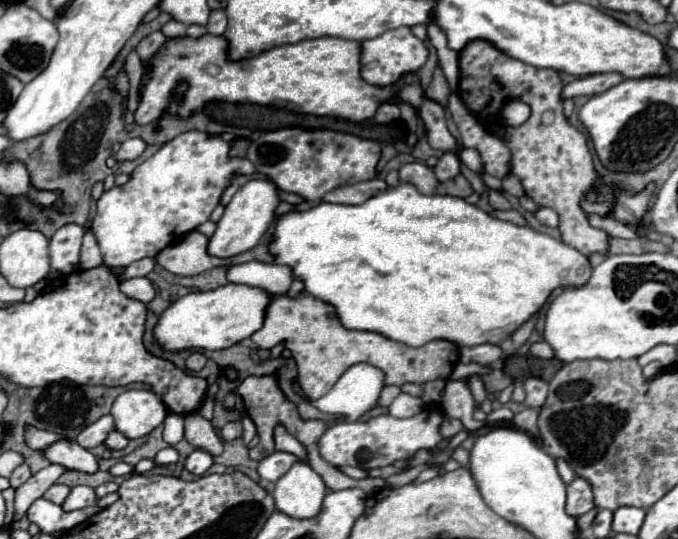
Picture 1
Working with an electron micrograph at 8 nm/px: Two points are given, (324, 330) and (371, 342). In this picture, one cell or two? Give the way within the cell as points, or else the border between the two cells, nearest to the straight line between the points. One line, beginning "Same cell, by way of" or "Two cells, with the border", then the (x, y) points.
Same cell, by way of (348, 345)

